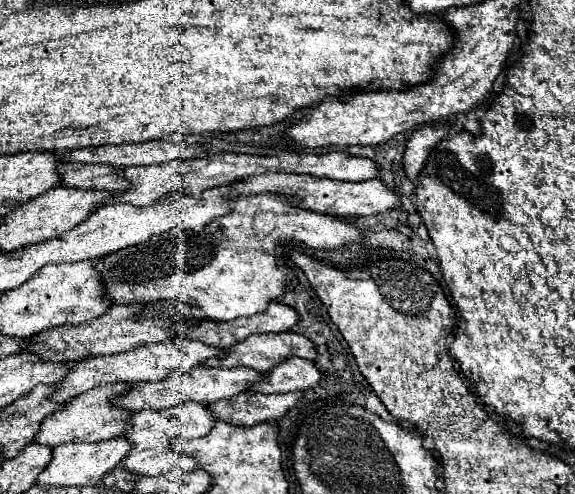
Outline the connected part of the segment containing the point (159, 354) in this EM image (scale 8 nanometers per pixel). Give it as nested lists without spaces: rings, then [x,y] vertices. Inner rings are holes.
[[[182,336],[164,340],[160,344],[142,344],[138,348],[132,348],[122,354],[110,354],[110,356],[94,356],[80,360],[78,364],[72,366],[68,376],[58,384],[58,390],[52,394],[52,400],[56,402],[70,402],[72,398],[102,386],[102,384],[114,384],[114,382],[158,382],[164,380],[170,370],[180,370],[180,372],[190,372],[192,368],[204,366],[212,358],[224,358],[228,352],[222,348],[208,346],[198,340],[186,340]]]

